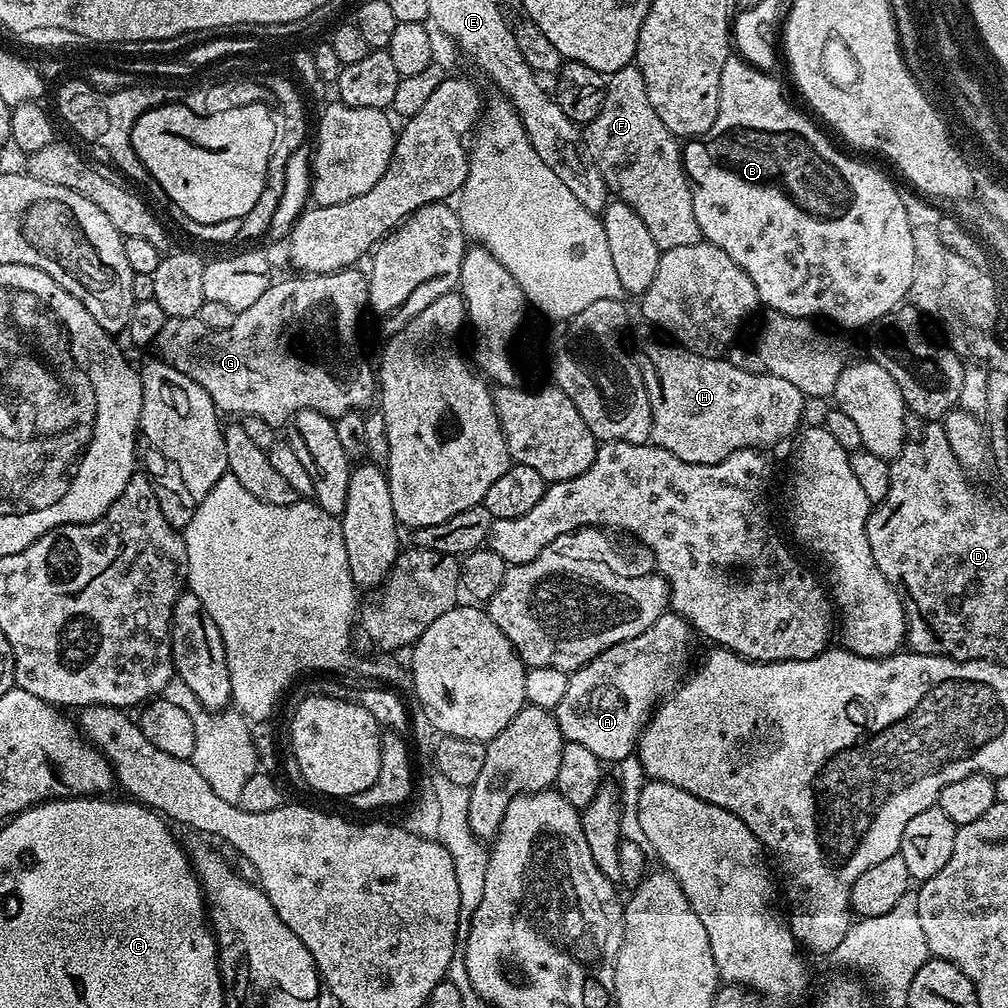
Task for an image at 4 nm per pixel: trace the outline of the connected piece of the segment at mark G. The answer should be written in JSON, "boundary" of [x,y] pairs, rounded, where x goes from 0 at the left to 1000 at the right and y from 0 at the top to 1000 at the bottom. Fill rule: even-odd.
{"boundary":[[[352,265],[342,266],[339,270],[324,270],[318,274],[309,272],[291,273],[291,278],[278,278],[267,282],[264,292],[260,292],[260,296],[256,296],[256,300],[252,300],[252,304],[244,304],[244,308],[234,311],[232,315],[232,323],[224,327],[216,327],[215,329],[207,328],[198,316],[194,313],[190,314],[173,314],[165,319],[165,323],[161,323],[161,331],[157,331],[154,344],[159,345],[158,352],[166,361],[172,361],[178,369],[185,371],[185,375],[188,375],[192,379],[196,379],[196,383],[200,383],[200,387],[204,387],[204,391],[208,391],[208,395],[214,400],[215,406],[219,410],[238,409],[239,414],[255,413],[263,416],[264,419],[271,423],[282,423],[289,418],[294,410],[300,407],[313,407],[320,413],[330,415],[338,415],[344,409],[353,409],[356,405],[364,406],[365,400],[371,397],[371,377],[364,373],[357,366],[357,361],[353,358],[353,340],[357,337],[357,316],[360,315],[361,310],[366,309],[365,305],[365,276],[360,269],[354,268]]]}

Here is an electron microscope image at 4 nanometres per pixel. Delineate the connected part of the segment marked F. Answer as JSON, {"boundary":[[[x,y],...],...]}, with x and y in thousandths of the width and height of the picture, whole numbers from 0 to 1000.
{"boundary":[[[630,63],[602,76],[597,109],[578,128],[577,143],[582,158],[590,163],[604,188],[637,216],[645,236],[656,248],[695,241],[692,216],[688,216],[687,184],[679,172],[676,140],[657,125],[657,117],[645,105],[641,77],[637,77]]]}

